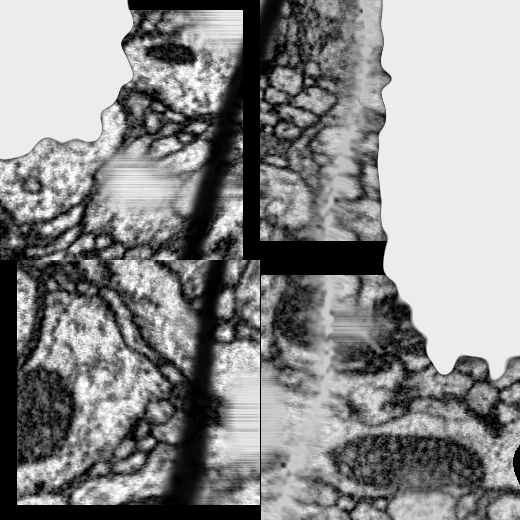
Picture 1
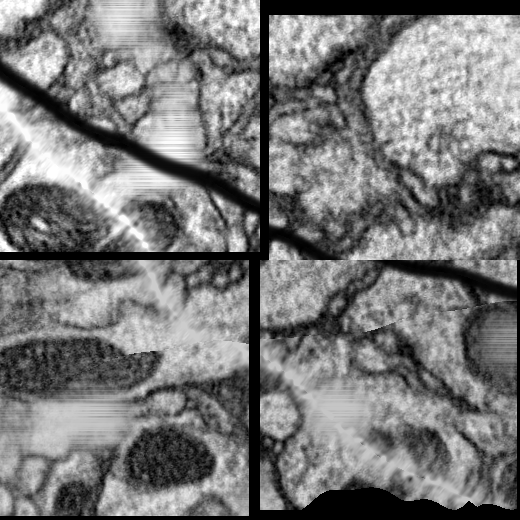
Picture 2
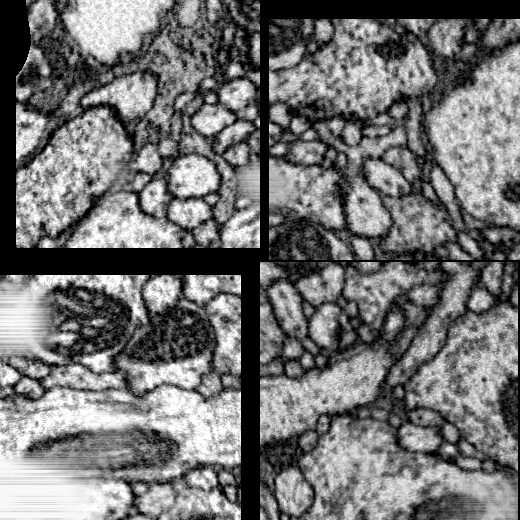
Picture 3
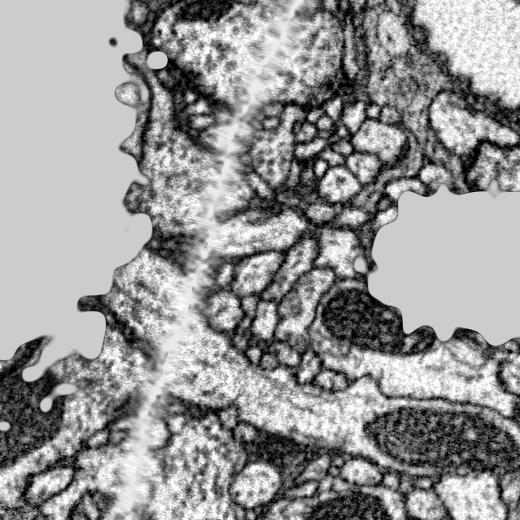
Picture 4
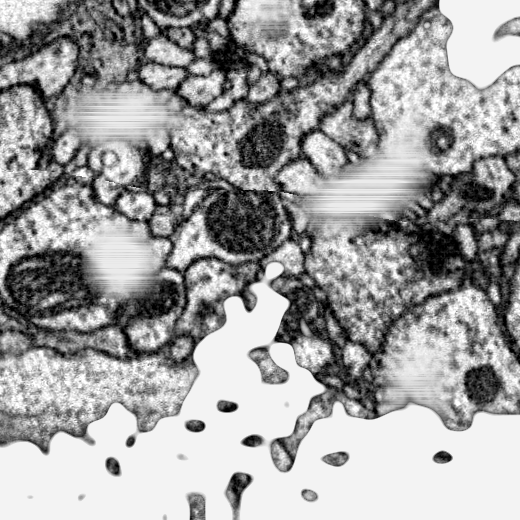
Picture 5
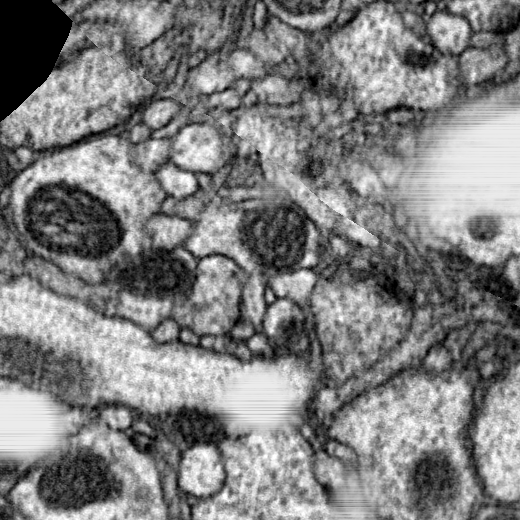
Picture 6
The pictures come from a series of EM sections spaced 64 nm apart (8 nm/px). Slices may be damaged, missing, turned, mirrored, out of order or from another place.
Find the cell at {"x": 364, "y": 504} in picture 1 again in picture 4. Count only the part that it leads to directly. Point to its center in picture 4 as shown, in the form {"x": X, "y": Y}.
{"x": 424, "y": 506}

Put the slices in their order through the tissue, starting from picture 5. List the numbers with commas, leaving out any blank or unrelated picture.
5, 6, 3, 1, 2, 4

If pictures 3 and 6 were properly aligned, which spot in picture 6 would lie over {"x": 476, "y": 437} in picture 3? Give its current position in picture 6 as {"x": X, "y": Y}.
{"x": 371, "y": 492}

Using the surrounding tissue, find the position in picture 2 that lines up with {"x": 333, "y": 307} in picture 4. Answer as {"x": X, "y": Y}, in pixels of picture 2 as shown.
{"x": 167, "y": 220}

